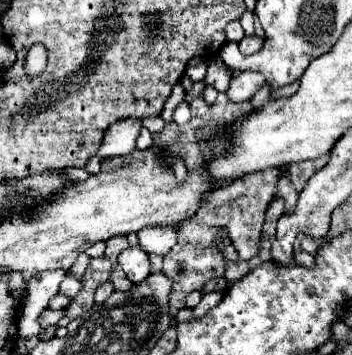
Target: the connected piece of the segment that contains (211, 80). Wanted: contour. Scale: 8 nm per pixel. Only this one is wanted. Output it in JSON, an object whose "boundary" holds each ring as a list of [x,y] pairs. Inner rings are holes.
{"boundary":[[[216,56],[208,64],[208,72],[206,72],[204,80],[206,80],[206,84],[214,86],[218,92],[226,92],[230,86],[230,80],[232,80],[232,70],[226,64],[222,64],[220,56]]]}

